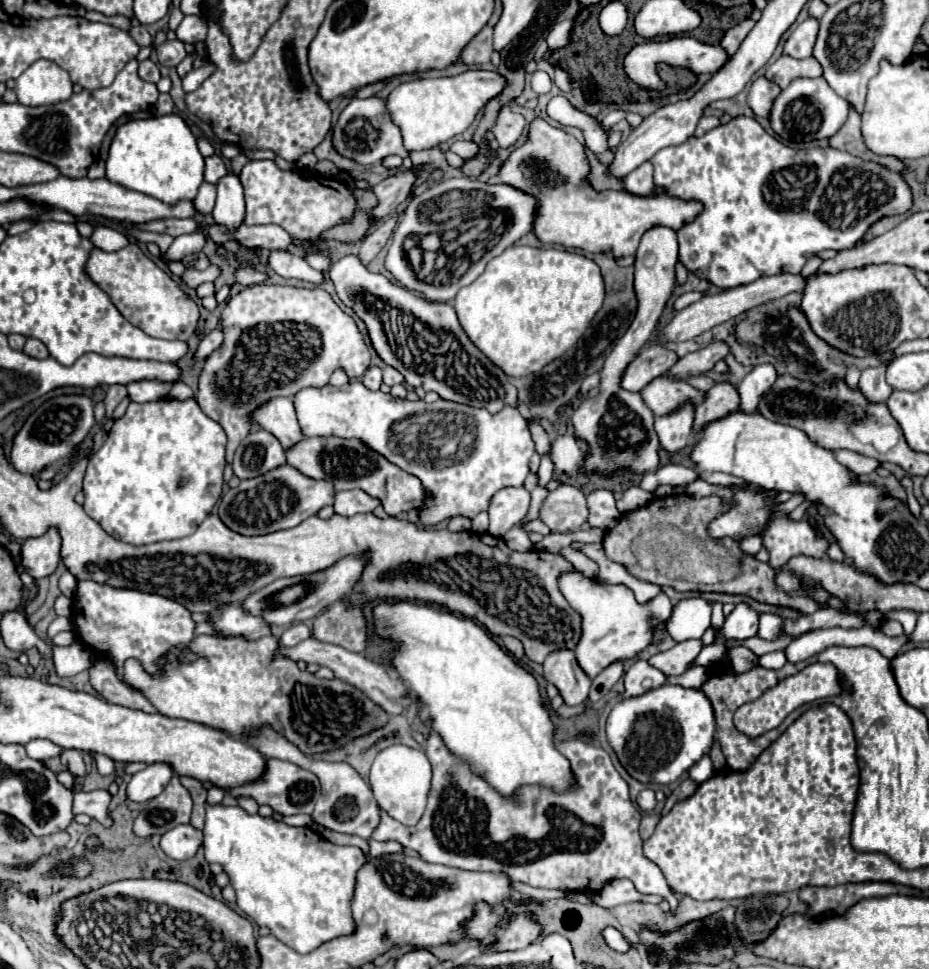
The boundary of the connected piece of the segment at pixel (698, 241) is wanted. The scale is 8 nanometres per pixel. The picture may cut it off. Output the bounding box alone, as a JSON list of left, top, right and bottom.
[652,116,912,290]

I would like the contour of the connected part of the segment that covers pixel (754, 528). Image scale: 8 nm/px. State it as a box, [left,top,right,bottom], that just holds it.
[708,486,768,538]

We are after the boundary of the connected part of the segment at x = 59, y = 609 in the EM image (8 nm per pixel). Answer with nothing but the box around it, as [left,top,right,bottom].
[54,594,72,616]

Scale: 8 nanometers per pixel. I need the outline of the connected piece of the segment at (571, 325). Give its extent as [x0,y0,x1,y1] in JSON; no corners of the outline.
[454,246,604,378]

